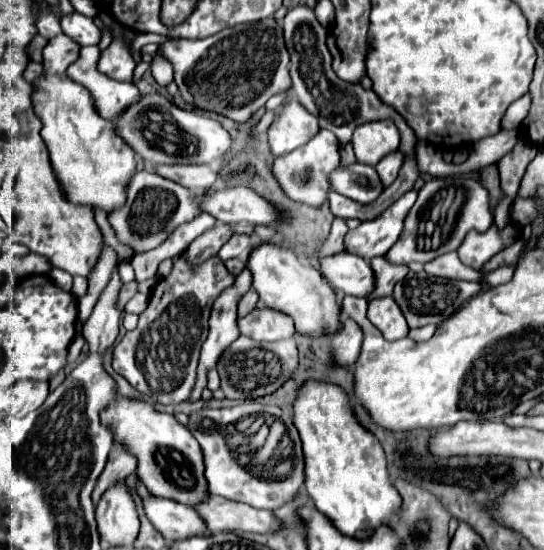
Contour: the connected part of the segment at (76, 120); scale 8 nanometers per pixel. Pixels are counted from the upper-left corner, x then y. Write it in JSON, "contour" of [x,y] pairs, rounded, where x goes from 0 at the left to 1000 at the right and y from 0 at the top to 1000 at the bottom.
{"contour":[[[116,60],[86,75],[79,85],[79,136],[57,151],[57,184],[64,209],[79,224],[75,249],[90,271],[94,300],[108,329],[119,336],[116,347],[123,358],[134,369],[182,376],[200,387],[226,373],[226,351],[252,293],[248,275],[222,253],[211,227],[178,205],[164,162],[123,140],[123,122],[138,115],[145,89],[149,82]]]}

